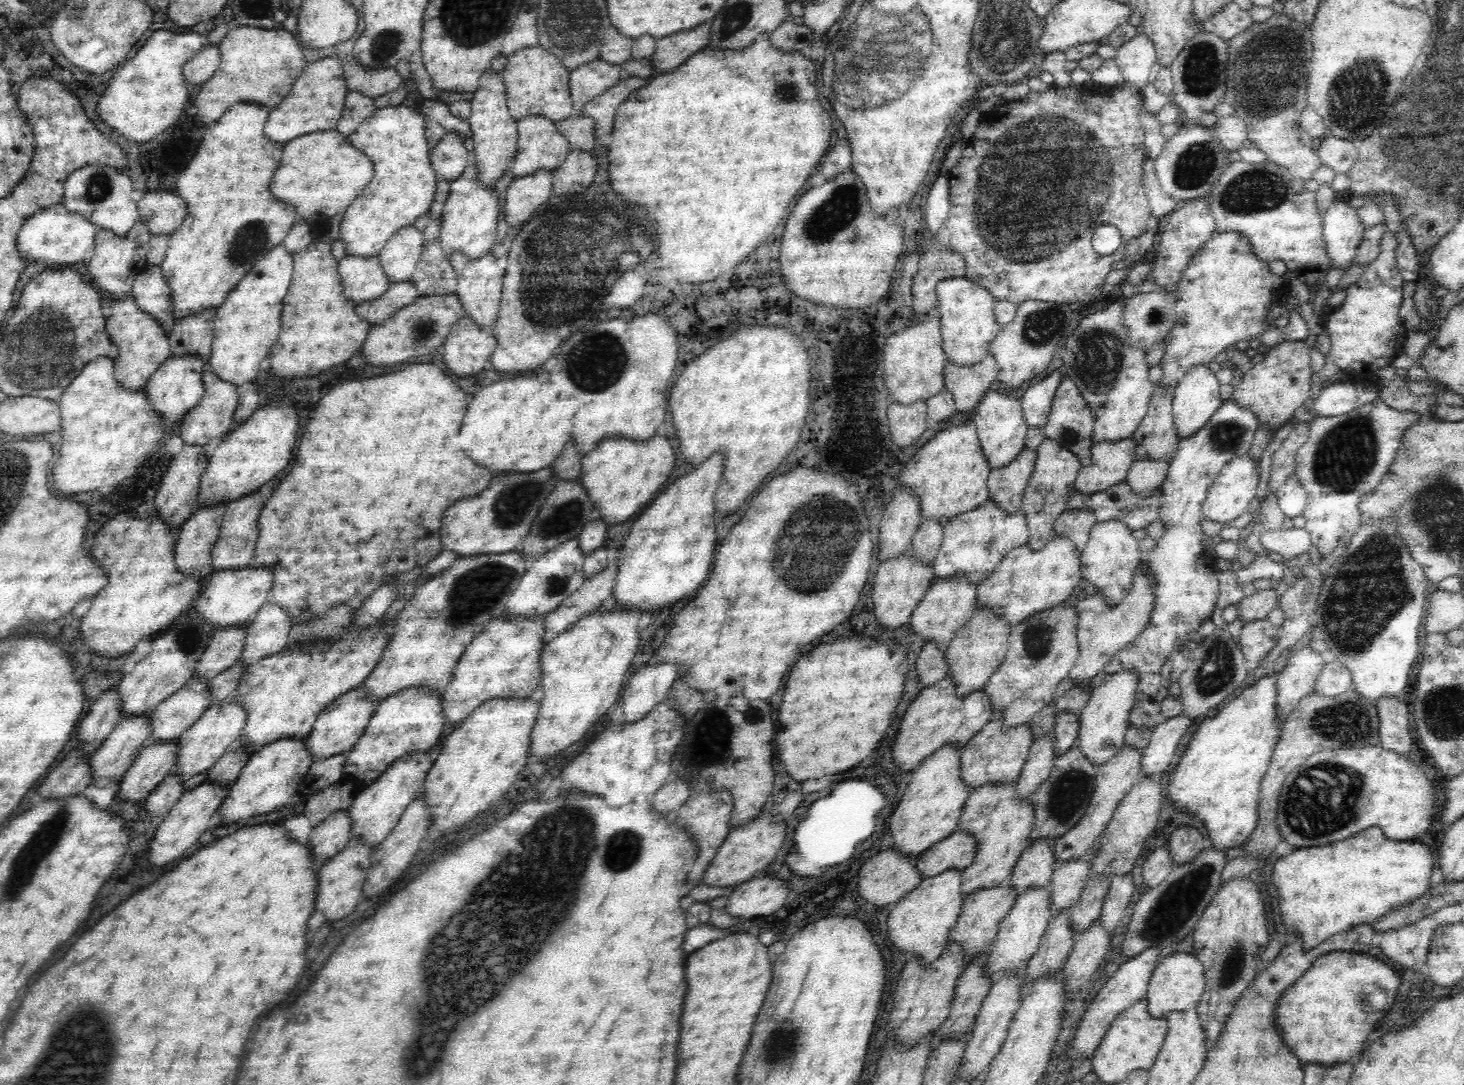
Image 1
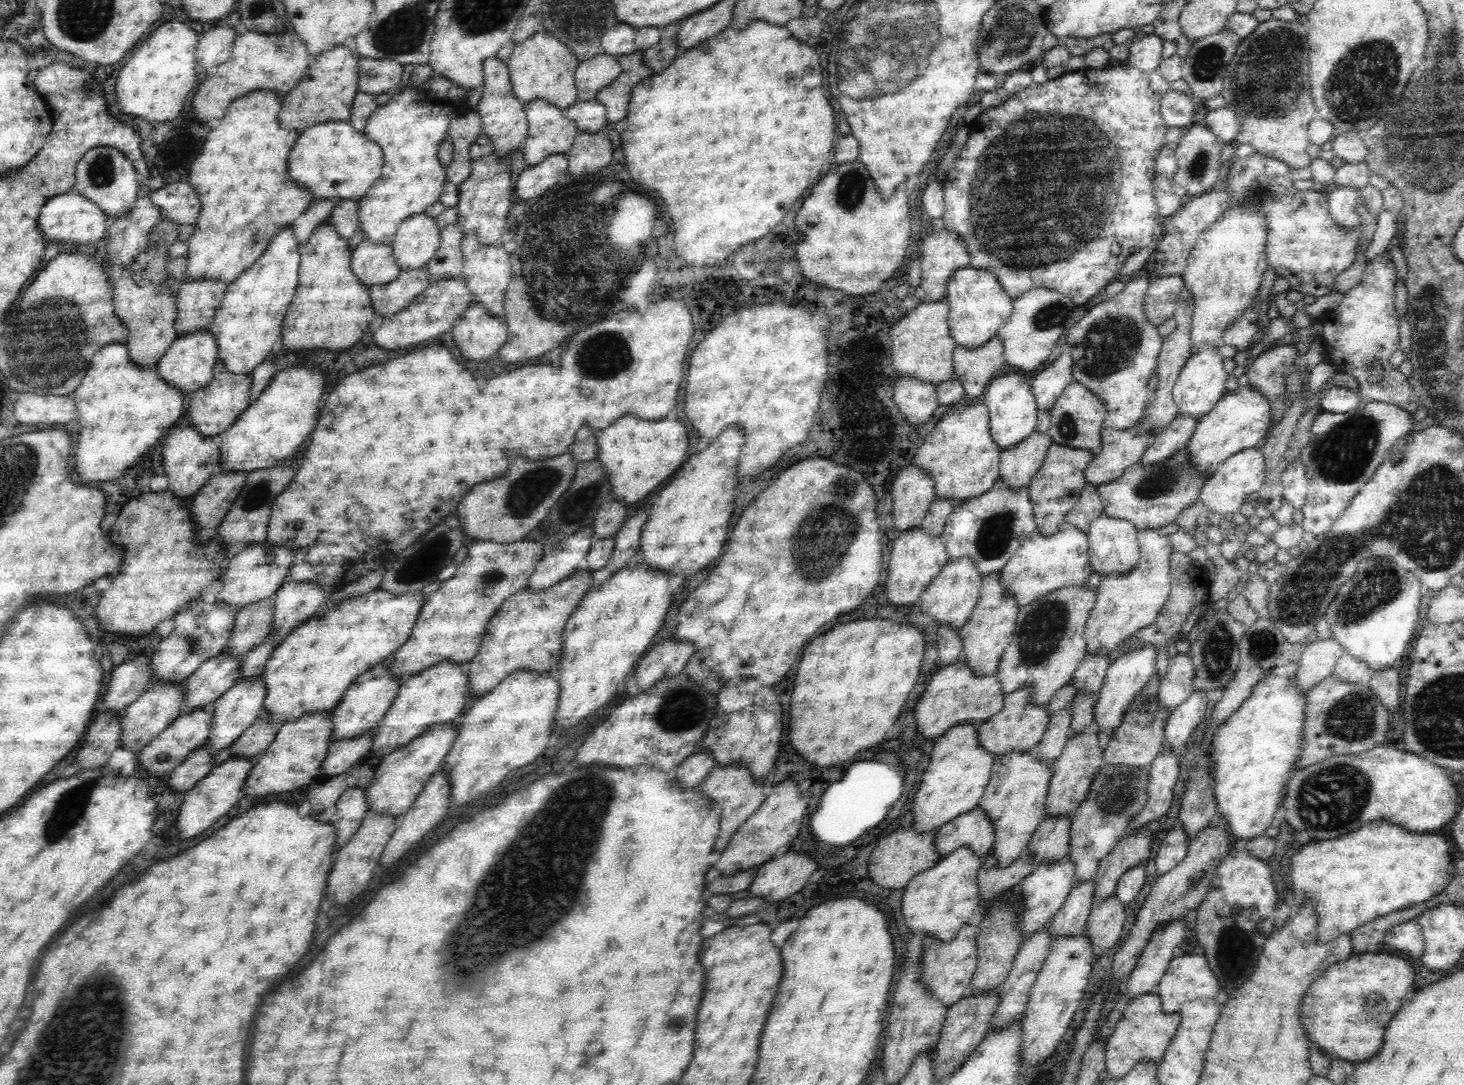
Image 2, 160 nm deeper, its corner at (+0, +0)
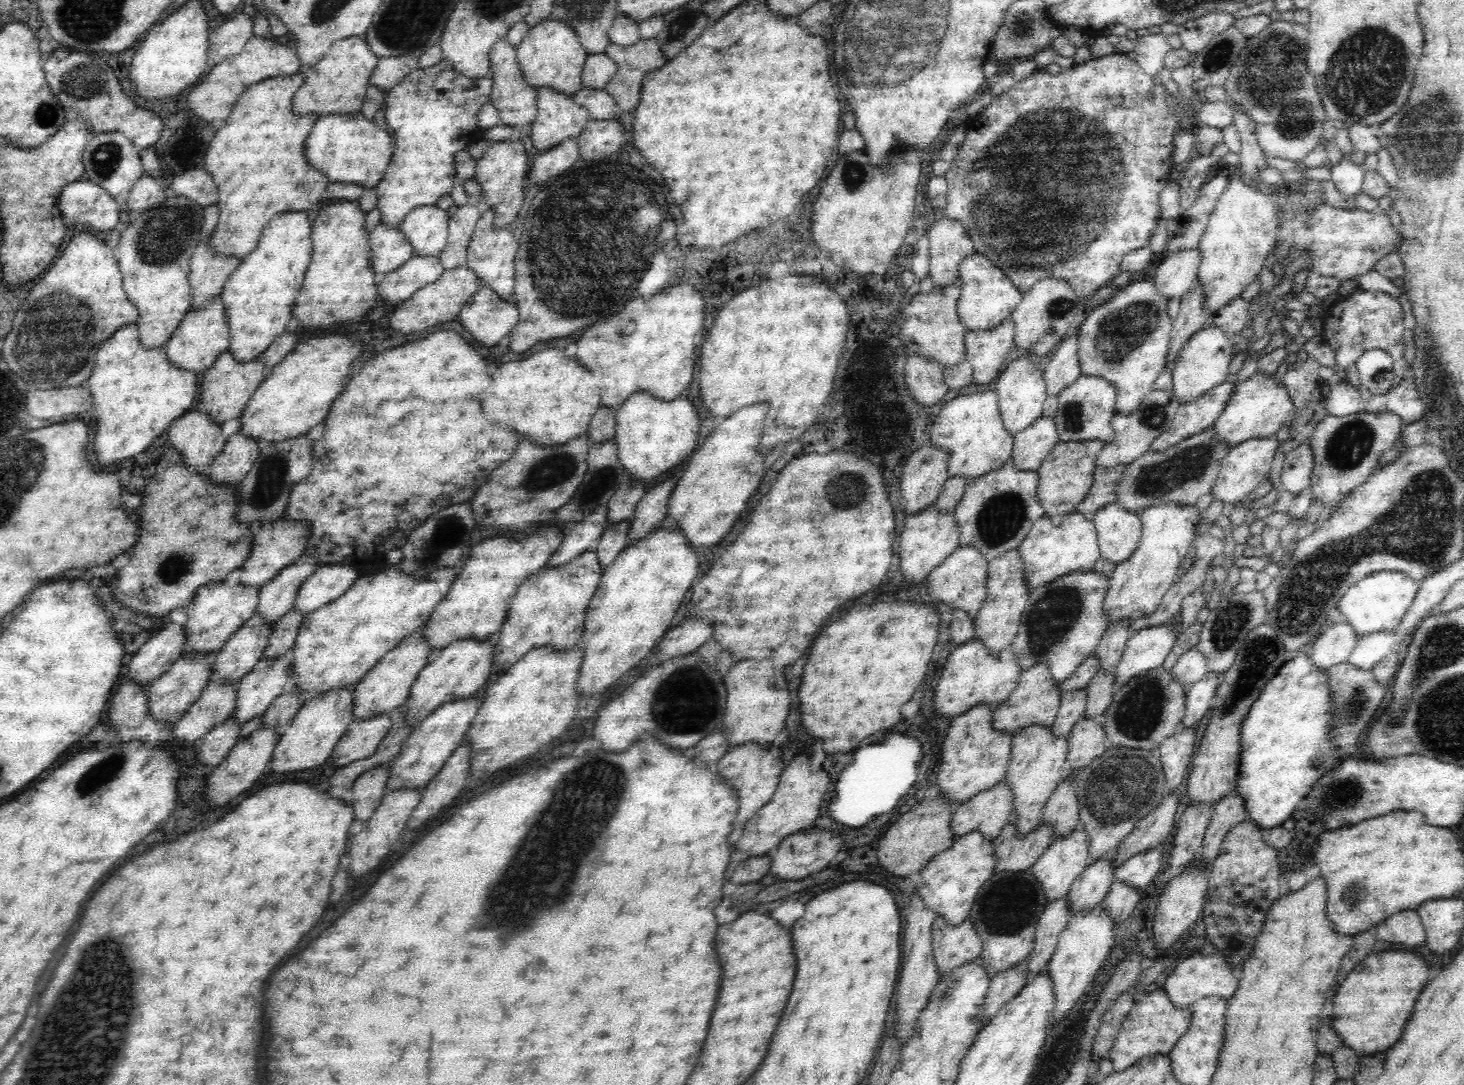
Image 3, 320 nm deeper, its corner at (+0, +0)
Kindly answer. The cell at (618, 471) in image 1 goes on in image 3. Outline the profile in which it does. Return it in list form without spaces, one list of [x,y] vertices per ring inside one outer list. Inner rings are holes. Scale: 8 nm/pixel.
[[[648,391],[633,392],[617,410],[614,436],[617,459],[625,468],[626,476],[634,482],[652,482],[692,456],[698,444],[698,430],[700,417],[688,396],[678,396],[666,402]]]

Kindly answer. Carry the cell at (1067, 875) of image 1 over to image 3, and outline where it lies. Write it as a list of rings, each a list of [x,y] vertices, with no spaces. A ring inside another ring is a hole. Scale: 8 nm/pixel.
[[[1108,745],[1100,756],[1097,756],[1087,767],[1078,772],[1077,777],[1076,796],[1080,807],[1079,820],[1089,838],[1088,865],[1096,862],[1109,852],[1113,852],[1120,841],[1132,832],[1136,823],[1149,812],[1152,812],[1166,794],[1165,774],[1158,748],[1145,751],[1144,749],[1133,749],[1126,746]]]

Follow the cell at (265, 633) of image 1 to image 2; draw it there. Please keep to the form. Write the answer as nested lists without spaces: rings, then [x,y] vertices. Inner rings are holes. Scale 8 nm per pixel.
[[[287,577],[274,594],[275,615],[270,633],[282,640],[290,630],[318,612],[334,593],[321,590],[317,583],[298,583]]]

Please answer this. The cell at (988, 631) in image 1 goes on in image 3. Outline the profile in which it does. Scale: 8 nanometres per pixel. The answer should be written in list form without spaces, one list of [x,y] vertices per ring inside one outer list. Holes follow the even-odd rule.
[[[1018,547],[989,562],[987,579],[987,595],[984,604],[973,618],[973,630],[974,637],[981,640],[985,650],[992,656],[998,656],[1016,638],[1031,590],[1025,581]]]

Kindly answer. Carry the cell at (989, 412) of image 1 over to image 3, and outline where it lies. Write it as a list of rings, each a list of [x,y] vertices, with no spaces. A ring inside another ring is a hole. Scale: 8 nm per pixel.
[[[1020,356],[1009,362],[1006,369],[1002,371],[995,380],[993,386],[999,399],[999,411],[1005,430],[1009,434],[1023,431],[1030,424],[1035,423],[1042,415],[1042,406],[1047,397],[1047,386],[1044,378],[1044,371],[1031,357]]]

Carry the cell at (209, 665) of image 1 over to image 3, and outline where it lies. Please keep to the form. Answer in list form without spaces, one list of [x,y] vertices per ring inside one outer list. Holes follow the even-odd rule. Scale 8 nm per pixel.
[[[302,555],[294,564],[279,572],[275,579],[260,586],[257,612],[265,622],[275,623],[277,619],[292,610],[299,588],[317,569],[313,555]]]

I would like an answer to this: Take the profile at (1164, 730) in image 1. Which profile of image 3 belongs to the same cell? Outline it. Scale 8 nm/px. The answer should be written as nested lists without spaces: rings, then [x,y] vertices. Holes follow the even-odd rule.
[[[1206,672],[1202,680],[1194,682],[1186,688],[1185,715],[1180,728],[1196,726],[1200,718],[1208,712],[1211,700],[1216,694],[1220,684],[1221,674],[1218,672]]]

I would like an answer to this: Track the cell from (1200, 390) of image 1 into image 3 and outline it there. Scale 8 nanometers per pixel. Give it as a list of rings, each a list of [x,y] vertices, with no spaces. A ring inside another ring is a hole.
[[[1213,323],[1205,325],[1190,336],[1188,342],[1176,352],[1176,358],[1172,362],[1172,390],[1177,399],[1184,403],[1191,403],[1204,392],[1222,384],[1229,374],[1232,352],[1231,337]]]

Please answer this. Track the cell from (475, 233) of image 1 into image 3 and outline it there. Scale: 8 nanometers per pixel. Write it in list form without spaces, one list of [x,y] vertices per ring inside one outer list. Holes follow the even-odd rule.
[[[502,140],[490,144],[483,156],[476,160],[475,180],[481,186],[481,192],[475,198],[475,204],[495,211],[493,226],[505,228],[517,217],[523,207],[525,194],[524,187],[528,181],[531,155],[527,152],[524,143],[519,140]]]

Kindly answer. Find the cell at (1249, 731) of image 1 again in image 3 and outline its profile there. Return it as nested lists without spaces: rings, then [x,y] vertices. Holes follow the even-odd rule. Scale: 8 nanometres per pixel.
[[[1303,649],[1289,656],[1249,708],[1241,724],[1241,760],[1233,790],[1245,800],[1246,814],[1263,830],[1283,825],[1291,818],[1300,800],[1309,795],[1321,775],[1343,758],[1336,756],[1329,738],[1330,730],[1333,729],[1333,715],[1329,712],[1329,702],[1332,700],[1327,670],[1317,670],[1309,652]]]

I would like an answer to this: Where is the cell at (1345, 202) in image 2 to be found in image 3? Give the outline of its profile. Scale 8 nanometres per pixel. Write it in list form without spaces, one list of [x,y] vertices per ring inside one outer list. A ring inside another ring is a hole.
[[[1342,154],[1340,162],[1330,170],[1331,181],[1336,184],[1344,198],[1360,192],[1365,175],[1362,165],[1356,163],[1351,156],[1352,154]]]

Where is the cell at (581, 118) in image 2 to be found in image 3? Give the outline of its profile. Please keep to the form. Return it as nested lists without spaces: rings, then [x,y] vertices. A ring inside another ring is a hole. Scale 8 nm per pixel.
[[[580,88],[574,94],[574,103],[586,107],[589,111],[589,118],[594,120],[612,119],[618,116],[617,104],[609,96],[605,88]]]

